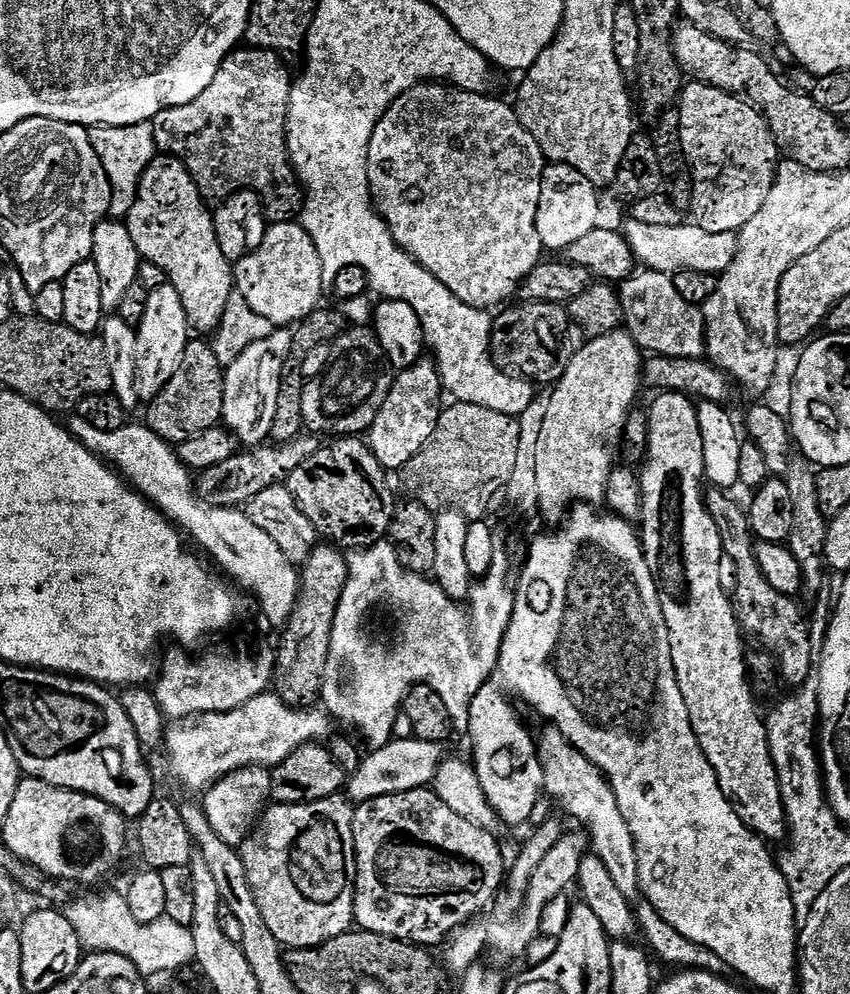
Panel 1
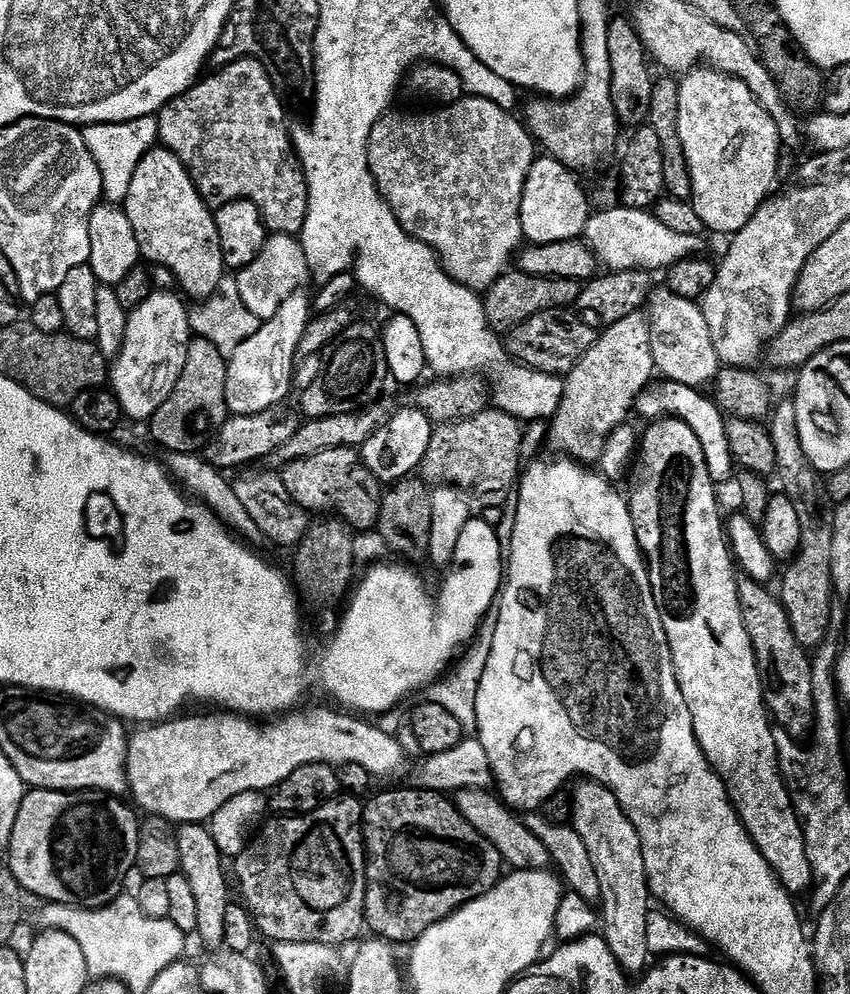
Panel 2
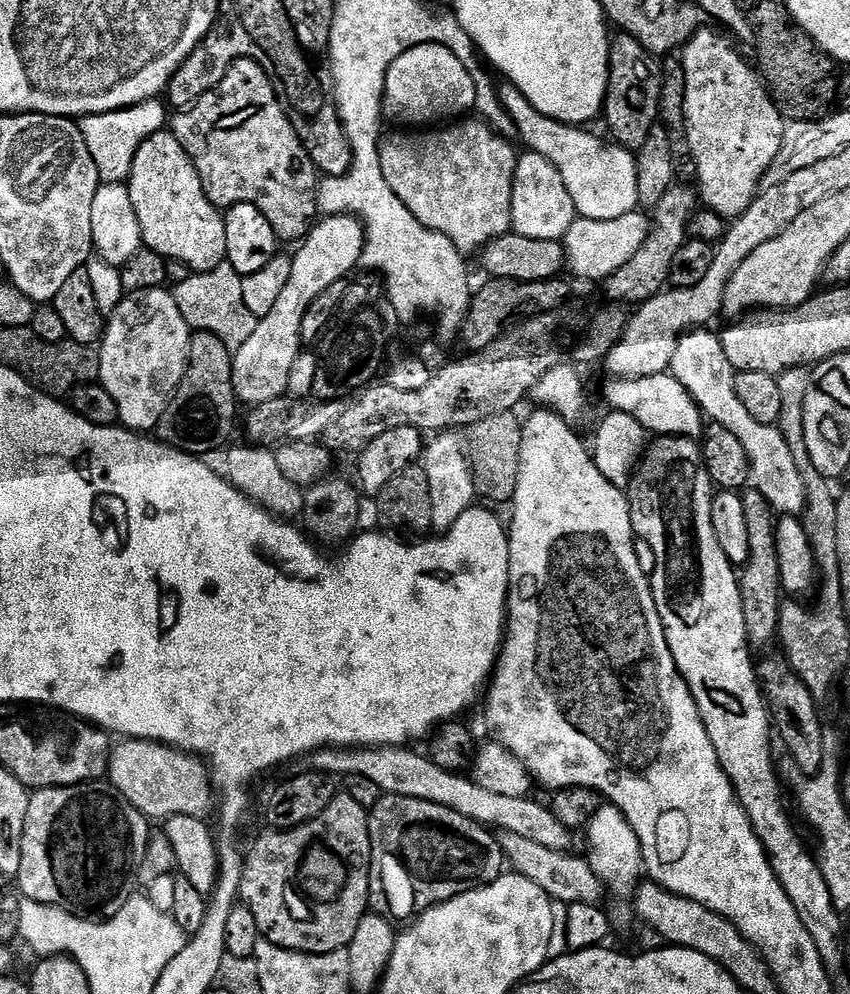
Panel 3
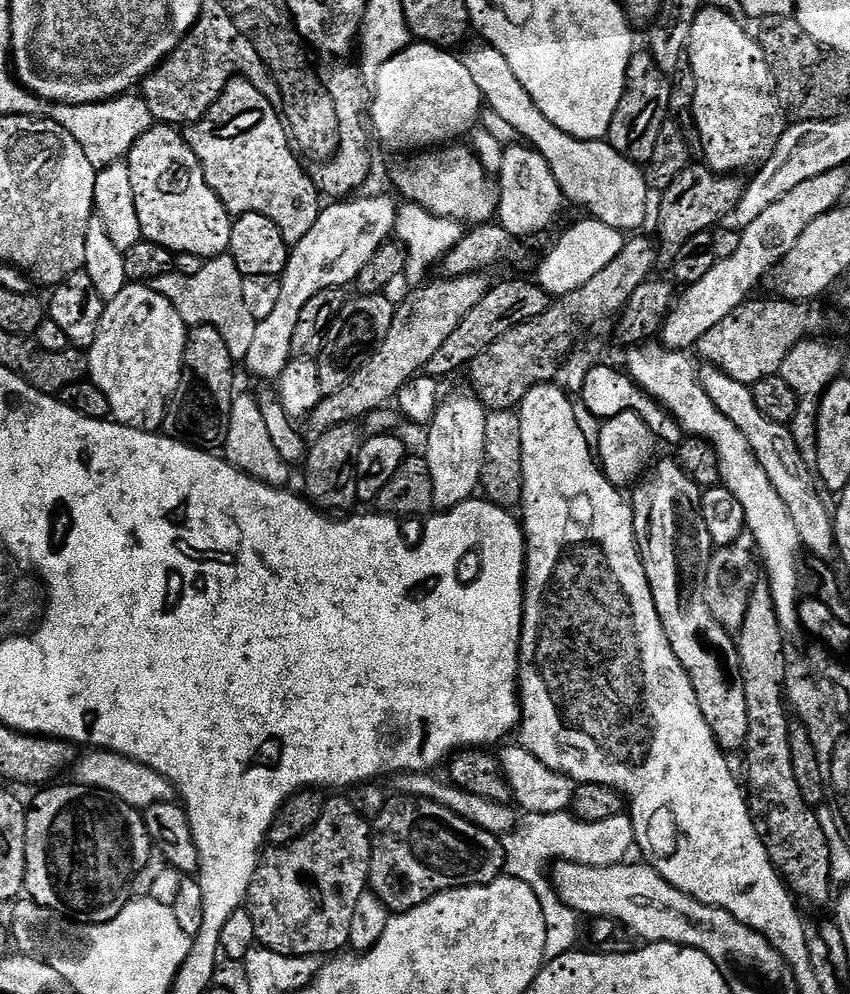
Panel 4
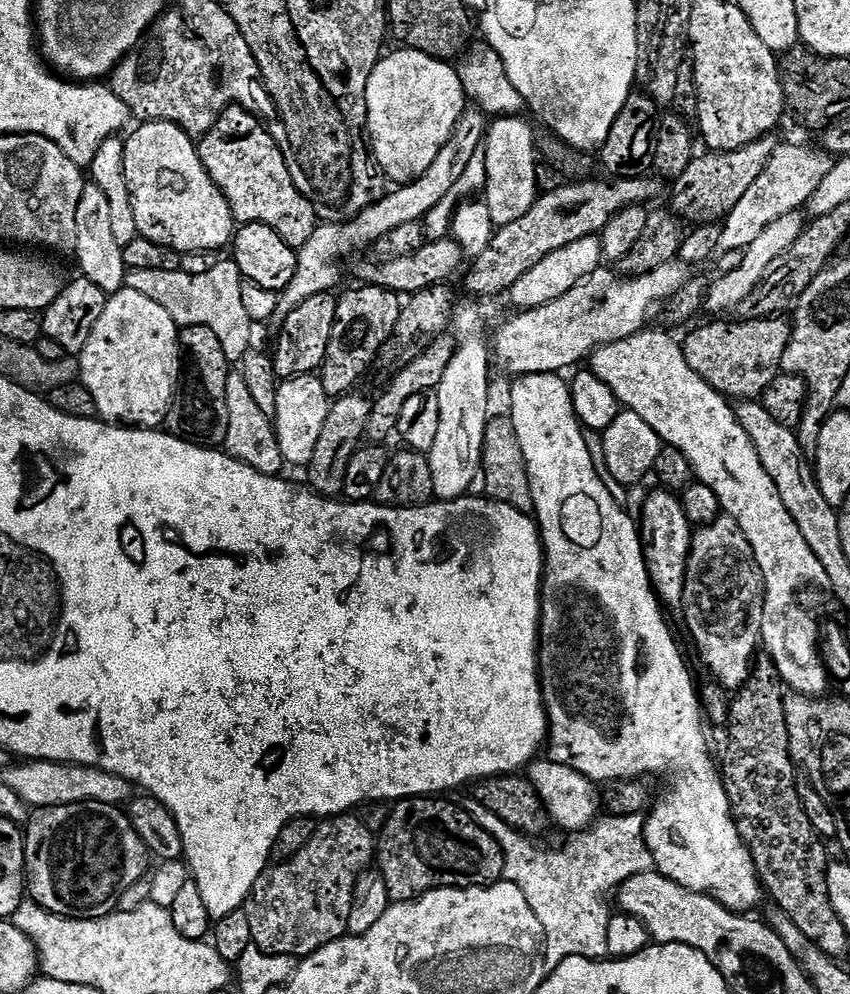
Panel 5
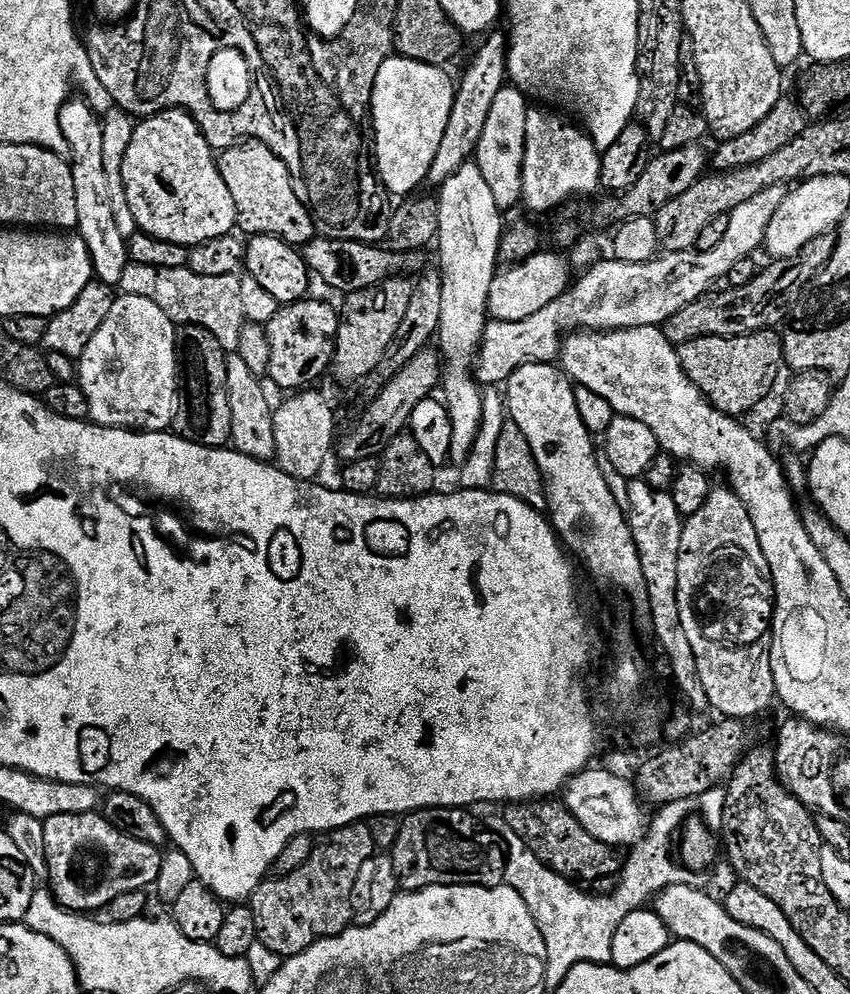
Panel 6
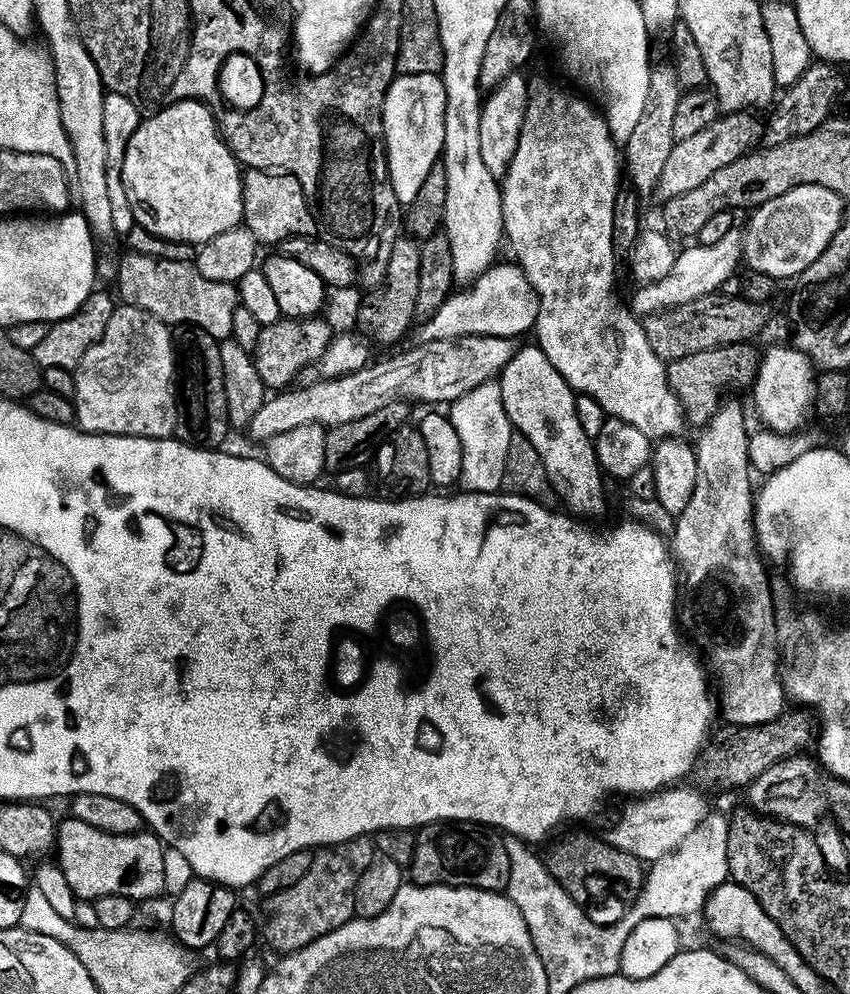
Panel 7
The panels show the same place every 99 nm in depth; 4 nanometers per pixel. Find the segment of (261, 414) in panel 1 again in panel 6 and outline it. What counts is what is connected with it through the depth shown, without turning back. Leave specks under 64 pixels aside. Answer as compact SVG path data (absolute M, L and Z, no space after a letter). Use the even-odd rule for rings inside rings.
M493 31L488 41L476 52L468 73L458 80L454 106L450 110L450 122L446 122L446 134L442 134L442 146L434 158L434 166L430 166L427 183L439 186L447 182L455 172L473 159L482 130L485 129L486 118L489 117L490 106L498 92L506 87L508 80L508 44L503 31Z

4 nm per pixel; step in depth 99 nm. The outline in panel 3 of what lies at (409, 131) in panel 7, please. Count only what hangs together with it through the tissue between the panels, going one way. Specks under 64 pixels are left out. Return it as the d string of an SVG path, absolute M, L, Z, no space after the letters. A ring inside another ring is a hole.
M423 44L406 50L406 54L397 58L386 74L383 115L401 120L404 123L401 125L428 126L433 122L448 122L471 113L475 106L476 87L472 71L458 62L448 48L437 44Z

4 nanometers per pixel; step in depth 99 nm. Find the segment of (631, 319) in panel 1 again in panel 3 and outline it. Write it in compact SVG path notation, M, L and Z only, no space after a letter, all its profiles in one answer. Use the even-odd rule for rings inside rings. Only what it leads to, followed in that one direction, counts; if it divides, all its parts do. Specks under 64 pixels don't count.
M701 326L680 337L670 373L686 388L711 423L722 425L738 438L748 455L751 483L766 498L766 502L770 502L772 511L799 517L805 511L808 495L802 482L802 474L798 470L798 462L794 462L794 454L790 454L790 446L786 446L786 438L782 438L779 427L757 422L746 411L746 406L742 406L742 398L738 398L736 389L737 371L726 358L719 335L715 331L708 331L712 330Z

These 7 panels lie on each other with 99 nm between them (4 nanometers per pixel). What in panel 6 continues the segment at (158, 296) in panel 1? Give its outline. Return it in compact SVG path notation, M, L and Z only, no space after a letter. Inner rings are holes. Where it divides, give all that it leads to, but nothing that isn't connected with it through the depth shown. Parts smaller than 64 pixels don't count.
M117 295L114 306L110 306L110 314L106 318L106 322L102 322L102 326L98 326L98 334L94 334L94 338L90 338L90 346L86 346L86 350L78 361L78 383L86 394L86 402L90 402L91 423L101 424L103 428L127 428L133 432L167 432L171 429L172 419L178 410L178 390L180 389L176 363L176 329L177 325L173 324L150 298Z

